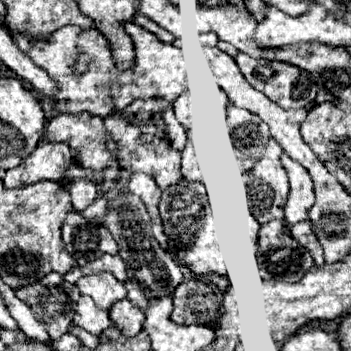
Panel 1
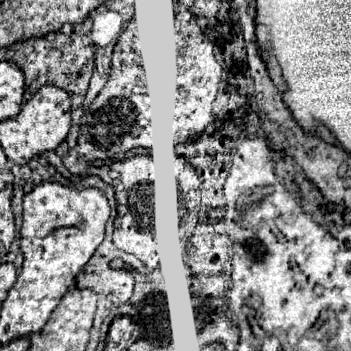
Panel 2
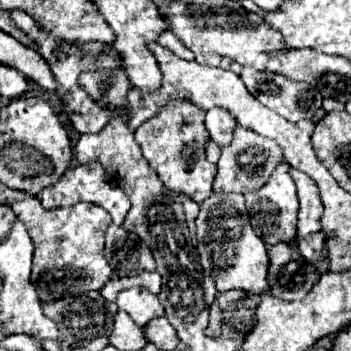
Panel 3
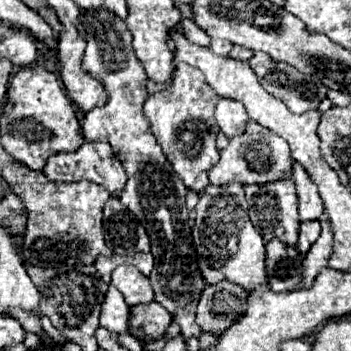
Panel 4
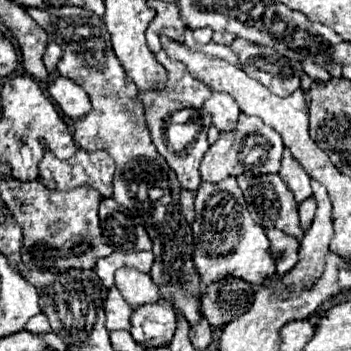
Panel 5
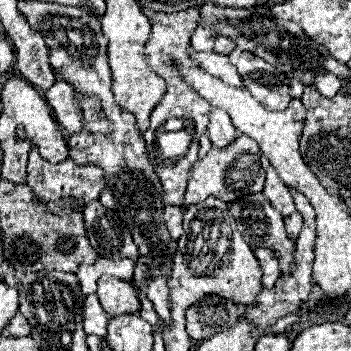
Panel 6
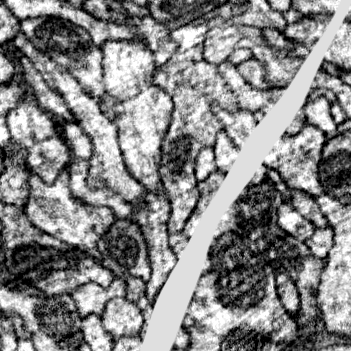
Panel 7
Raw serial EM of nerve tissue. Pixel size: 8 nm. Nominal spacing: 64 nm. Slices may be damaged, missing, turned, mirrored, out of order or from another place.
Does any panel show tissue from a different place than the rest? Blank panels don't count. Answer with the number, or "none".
2

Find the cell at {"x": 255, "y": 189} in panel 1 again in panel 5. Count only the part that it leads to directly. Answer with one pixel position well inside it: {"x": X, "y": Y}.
{"x": 272, "y": 205}

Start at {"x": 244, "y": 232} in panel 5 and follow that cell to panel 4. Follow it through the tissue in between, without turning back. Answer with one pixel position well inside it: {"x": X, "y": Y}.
{"x": 228, "y": 247}

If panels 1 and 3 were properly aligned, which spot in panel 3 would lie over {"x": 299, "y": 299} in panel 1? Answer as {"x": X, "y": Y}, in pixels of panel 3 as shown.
{"x": 305, "y": 313}

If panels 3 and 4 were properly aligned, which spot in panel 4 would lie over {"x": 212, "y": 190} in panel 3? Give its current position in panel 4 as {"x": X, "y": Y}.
{"x": 213, "y": 175}

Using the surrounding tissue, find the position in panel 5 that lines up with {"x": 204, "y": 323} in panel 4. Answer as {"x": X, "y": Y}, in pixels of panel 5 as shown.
{"x": 210, "y": 315}

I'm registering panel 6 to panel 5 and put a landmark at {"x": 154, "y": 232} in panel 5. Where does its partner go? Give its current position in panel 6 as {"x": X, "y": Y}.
{"x": 139, "y": 239}

